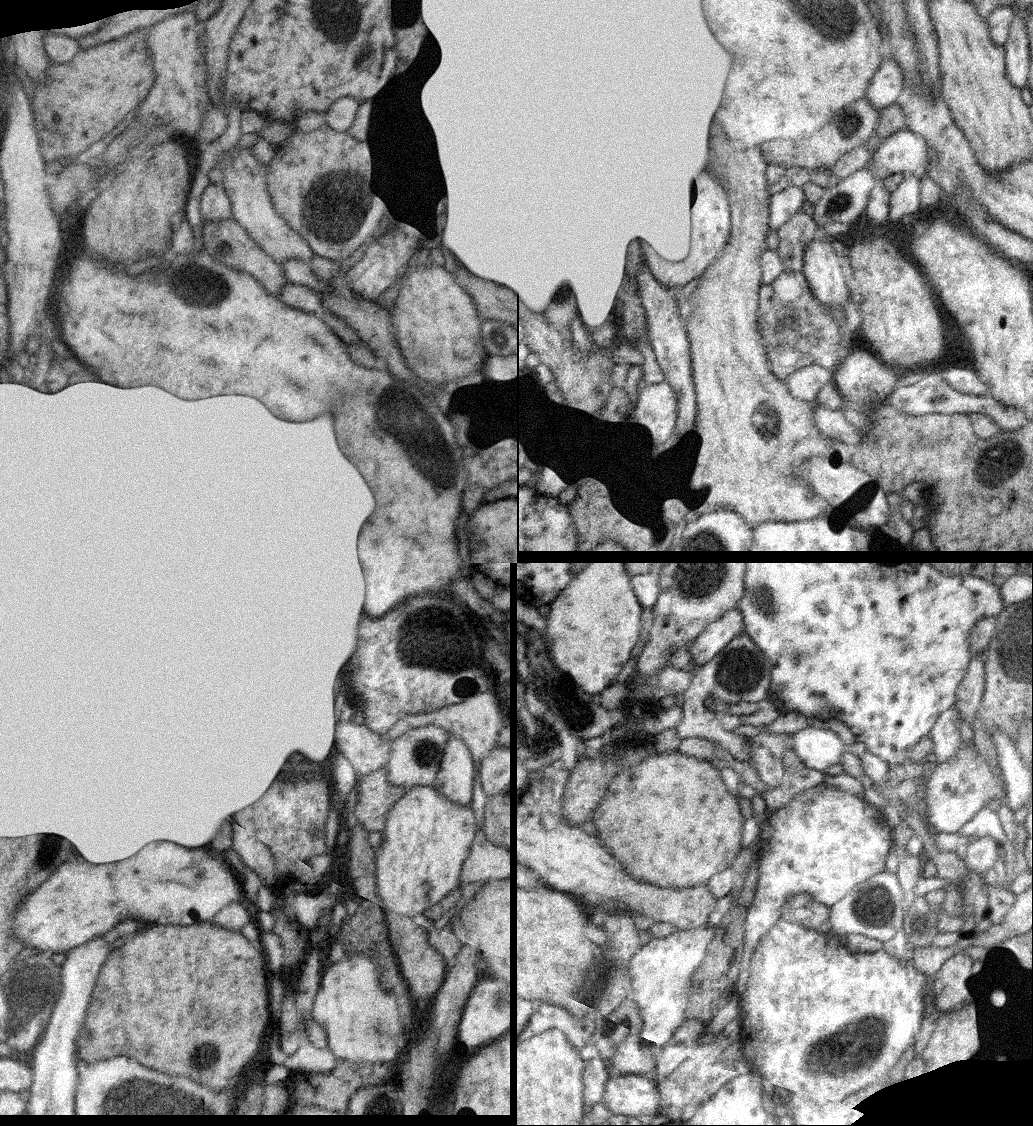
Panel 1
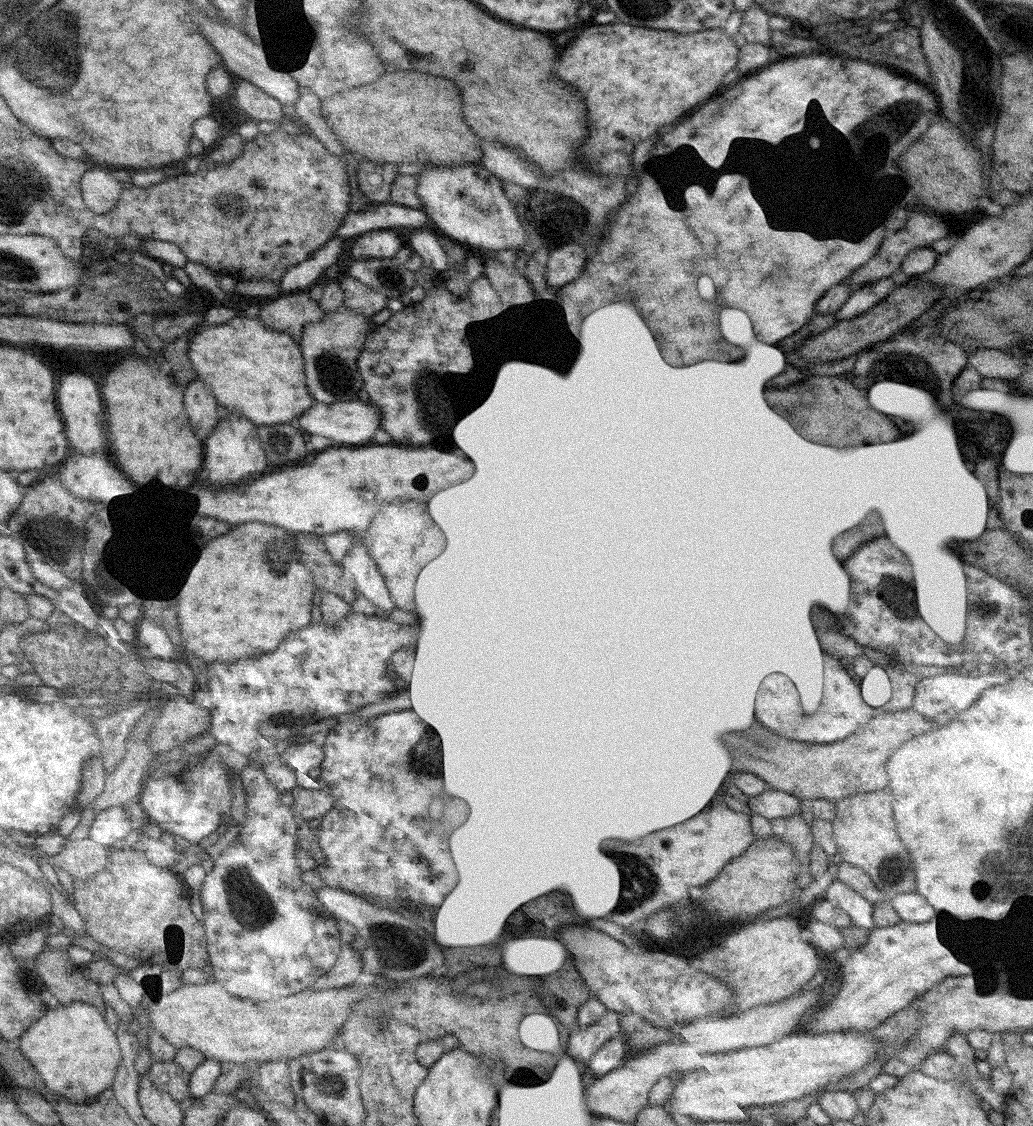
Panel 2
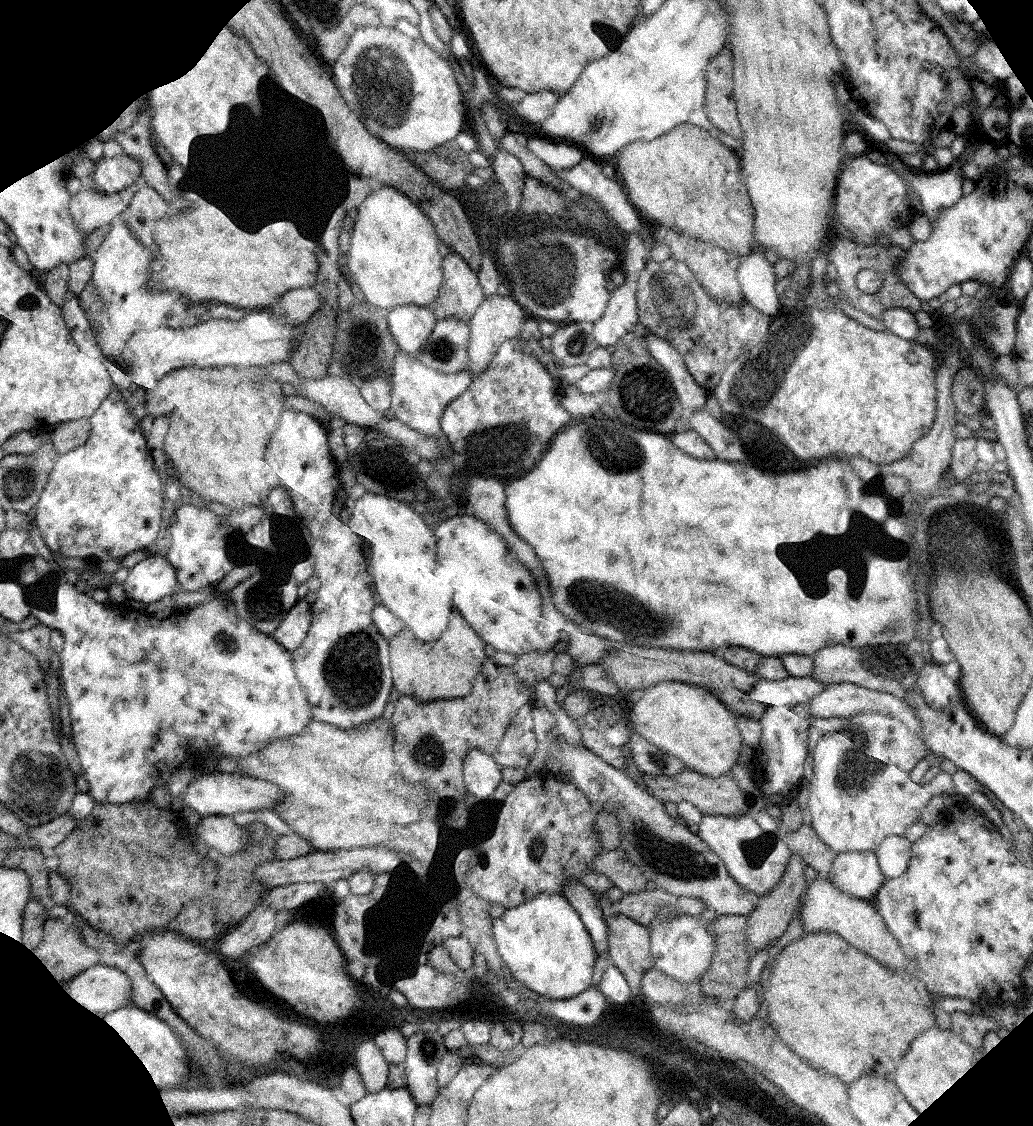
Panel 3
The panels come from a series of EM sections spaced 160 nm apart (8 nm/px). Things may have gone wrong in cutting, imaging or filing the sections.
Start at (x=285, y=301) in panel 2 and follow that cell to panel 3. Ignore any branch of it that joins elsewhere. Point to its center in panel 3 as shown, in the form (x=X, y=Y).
(x=462, y=296)

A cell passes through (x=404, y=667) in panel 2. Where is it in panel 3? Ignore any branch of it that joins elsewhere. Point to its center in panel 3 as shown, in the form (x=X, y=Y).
(x=290, y=633)

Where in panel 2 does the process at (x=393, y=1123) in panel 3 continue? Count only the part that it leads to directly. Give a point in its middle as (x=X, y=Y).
(x=860, y=911)

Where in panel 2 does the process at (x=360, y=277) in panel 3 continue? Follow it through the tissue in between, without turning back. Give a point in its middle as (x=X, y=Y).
(x=260, y=372)

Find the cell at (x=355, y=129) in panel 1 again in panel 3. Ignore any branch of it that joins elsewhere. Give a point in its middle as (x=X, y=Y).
(x=857, y=874)

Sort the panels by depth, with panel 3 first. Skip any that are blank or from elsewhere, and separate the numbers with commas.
3, 1, 2

